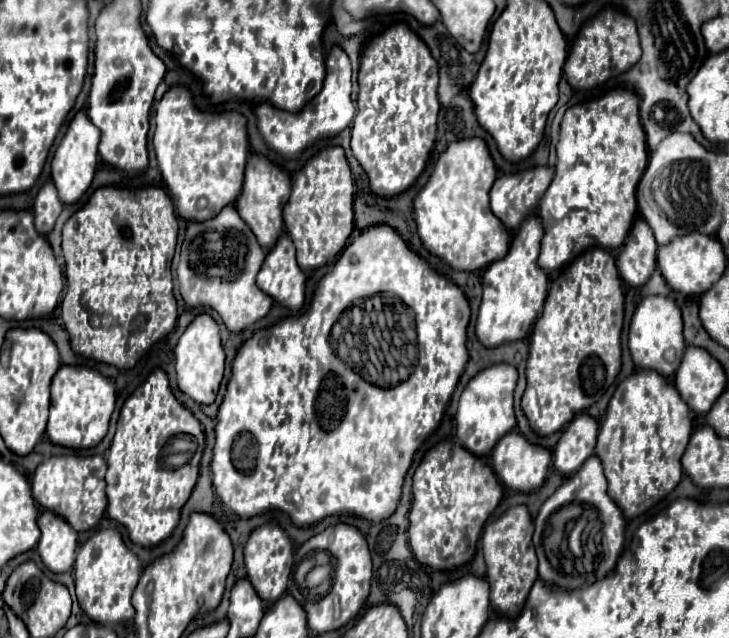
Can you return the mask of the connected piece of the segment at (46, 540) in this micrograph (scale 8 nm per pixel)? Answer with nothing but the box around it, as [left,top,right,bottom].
[37,511,77,573]

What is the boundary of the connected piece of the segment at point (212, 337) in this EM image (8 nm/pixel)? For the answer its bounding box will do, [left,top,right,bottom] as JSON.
[175,313,225,403]

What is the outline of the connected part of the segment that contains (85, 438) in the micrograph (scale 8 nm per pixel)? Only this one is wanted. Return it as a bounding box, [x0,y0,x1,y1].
[47,365,115,449]

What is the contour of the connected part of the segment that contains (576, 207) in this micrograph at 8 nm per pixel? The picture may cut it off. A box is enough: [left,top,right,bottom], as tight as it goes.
[539,87,647,271]

